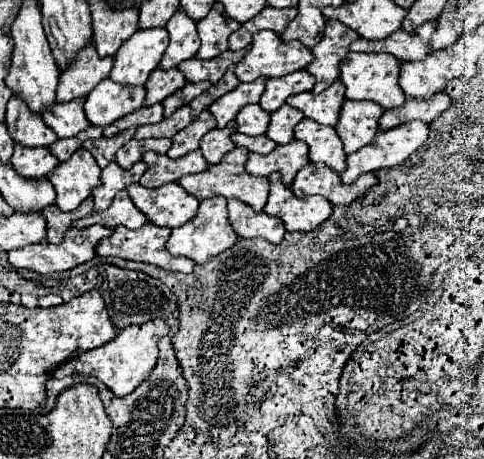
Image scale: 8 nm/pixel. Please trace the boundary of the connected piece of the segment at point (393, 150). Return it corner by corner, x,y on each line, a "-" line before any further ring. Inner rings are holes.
406,122
392,130
378,130
374,142
348,156
348,168
340,174
344,184
352,184
360,174
402,164
428,138
428,124

